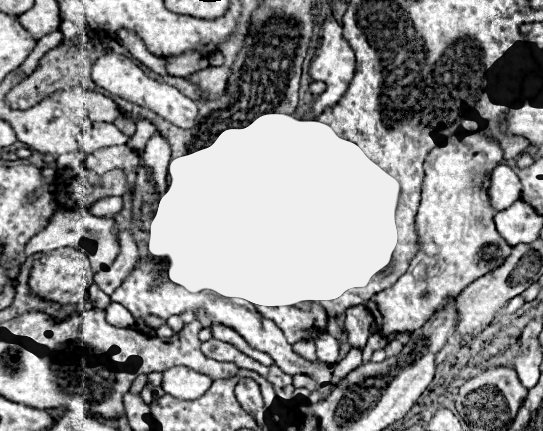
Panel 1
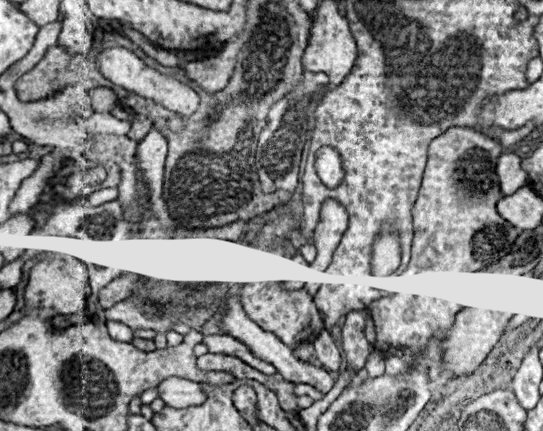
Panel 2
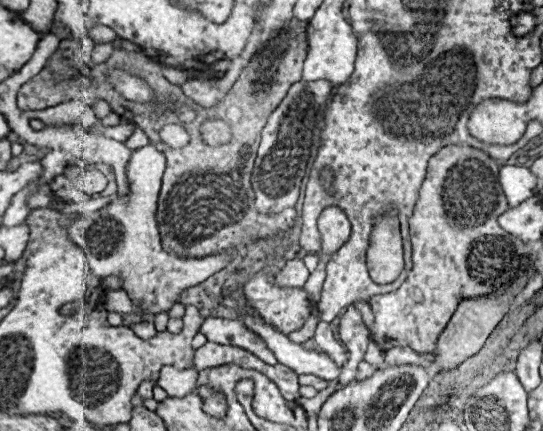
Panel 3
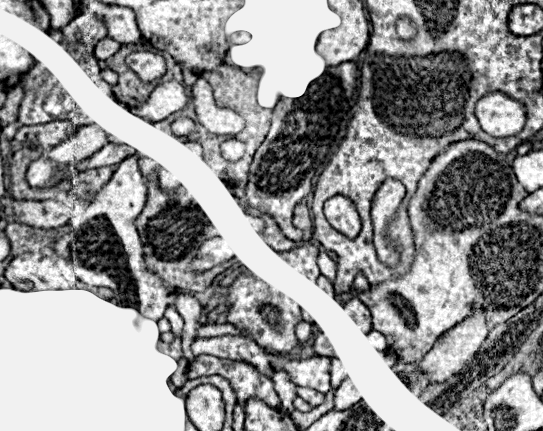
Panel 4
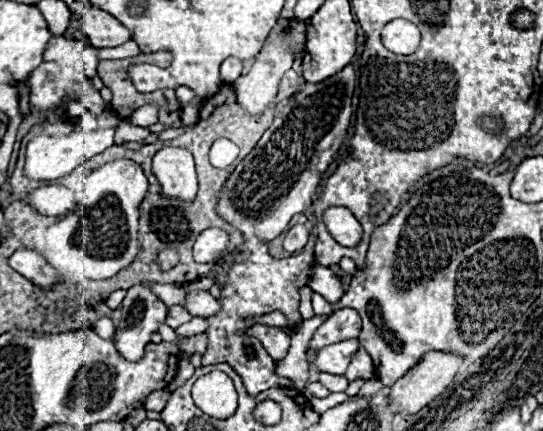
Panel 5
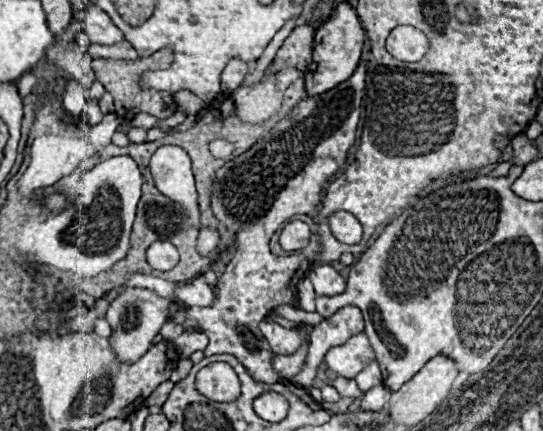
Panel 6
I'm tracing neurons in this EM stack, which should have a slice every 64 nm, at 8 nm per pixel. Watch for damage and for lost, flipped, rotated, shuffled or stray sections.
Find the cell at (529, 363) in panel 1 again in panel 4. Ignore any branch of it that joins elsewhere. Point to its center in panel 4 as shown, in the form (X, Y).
(542, 379)

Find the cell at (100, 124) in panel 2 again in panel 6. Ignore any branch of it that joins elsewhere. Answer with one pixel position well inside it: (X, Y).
(148, 122)

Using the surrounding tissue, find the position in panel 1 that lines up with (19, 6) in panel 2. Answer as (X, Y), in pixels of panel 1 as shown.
(18, 16)

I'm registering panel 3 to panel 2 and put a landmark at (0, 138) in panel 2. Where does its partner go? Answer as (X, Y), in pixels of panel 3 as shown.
(0, 144)

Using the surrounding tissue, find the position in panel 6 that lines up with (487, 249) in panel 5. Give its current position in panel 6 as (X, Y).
(489, 250)

